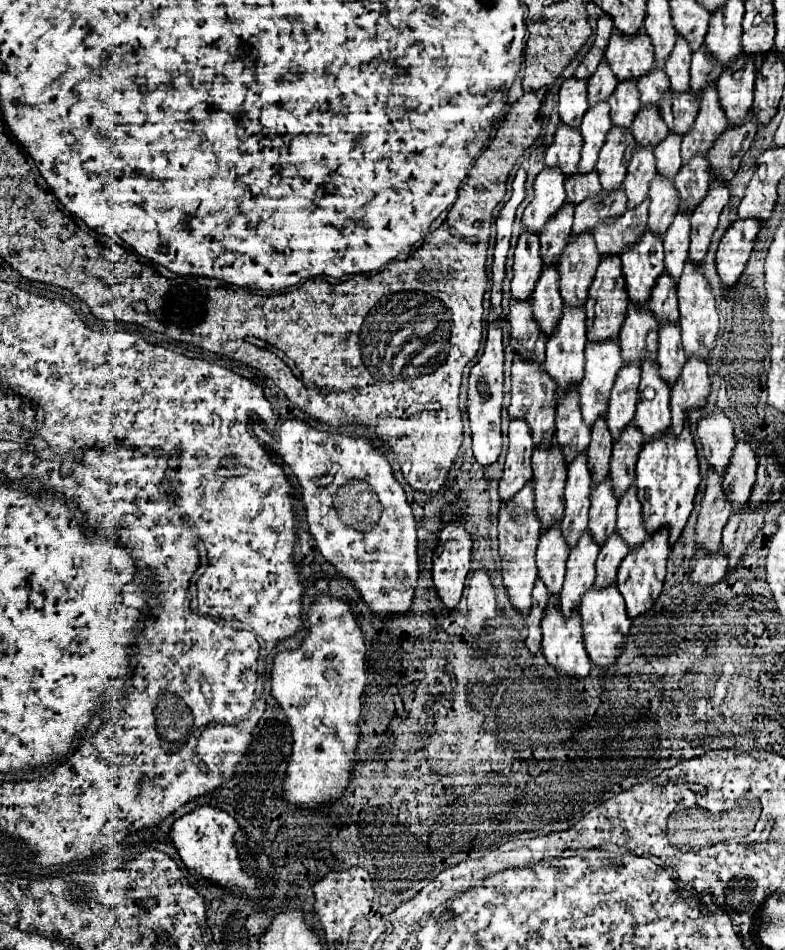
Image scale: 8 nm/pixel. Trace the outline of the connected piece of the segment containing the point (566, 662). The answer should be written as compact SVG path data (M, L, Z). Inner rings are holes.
M549 596L549 606L545 608L545 618L543 618L543 656L547 658L549 666L553 666L557 670L557 674L561 676L569 676L569 678L587 678L591 672L591 662L589 656L585 654L585 646L583 646L583 630L581 630L581 616L577 612L571 614L571 618L563 618L563 614L559 614L559 608L555 608L559 600Z

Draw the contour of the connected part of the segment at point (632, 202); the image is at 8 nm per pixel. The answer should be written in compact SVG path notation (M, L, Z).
M637 146L629 162L627 176L623 180L623 190L627 194L627 208L639 206L645 196L649 196L649 184L655 178L655 156L653 146Z

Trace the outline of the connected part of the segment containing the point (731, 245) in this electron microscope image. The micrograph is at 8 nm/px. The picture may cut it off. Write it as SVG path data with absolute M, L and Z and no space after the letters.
M735 222L727 228L719 250L717 250L717 274L721 282L725 284L725 290L731 290L739 276L743 274L747 260L751 256L751 250L757 240L759 222Z

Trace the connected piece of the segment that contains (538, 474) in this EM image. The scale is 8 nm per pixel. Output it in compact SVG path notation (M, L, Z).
M555 446L533 452L533 492L535 514L541 520L541 534L563 518L563 488L567 466L561 462L561 450Z

